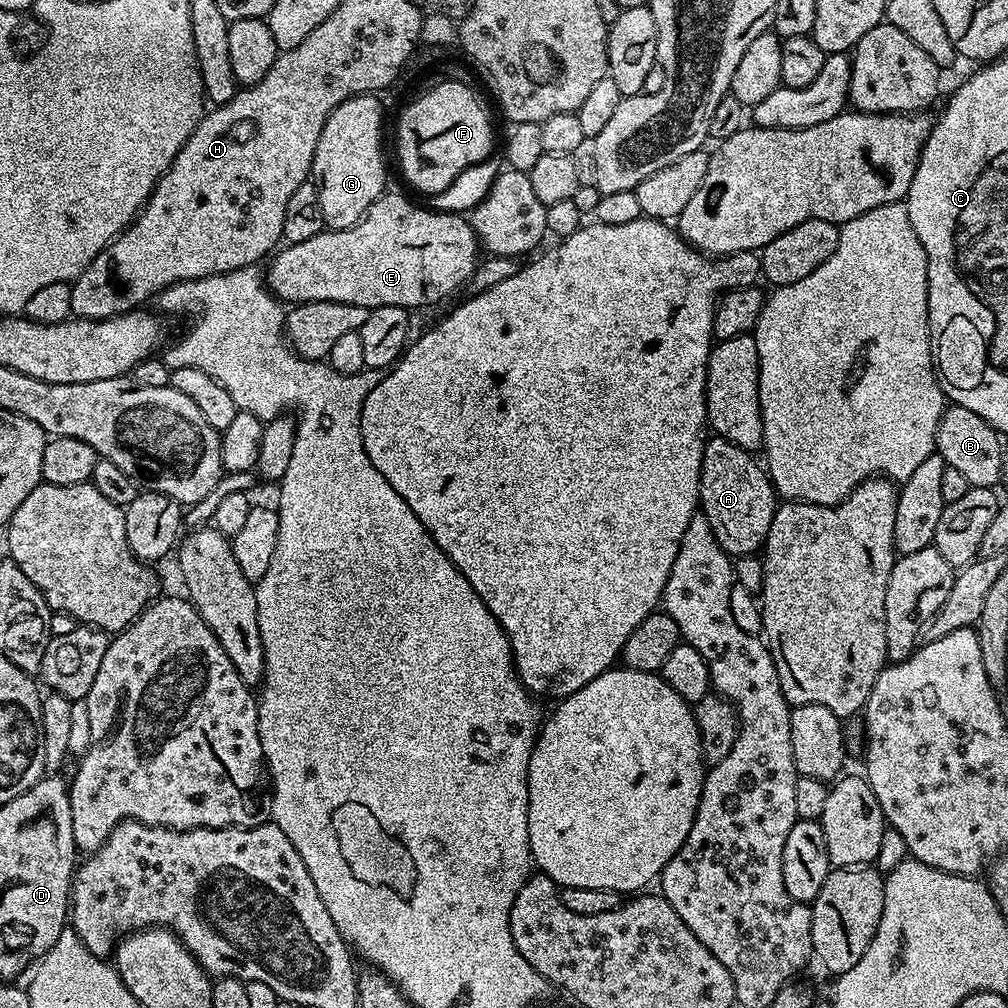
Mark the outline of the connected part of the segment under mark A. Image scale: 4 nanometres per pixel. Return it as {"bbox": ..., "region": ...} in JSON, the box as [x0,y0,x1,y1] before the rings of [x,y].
{"bbox":[698,435,777,558],"region":[[[718,435],[705,439],[698,508],[706,522],[710,522],[710,530],[714,530],[714,538],[718,538],[718,546],[724,552],[733,558],[759,553],[777,507],[776,490],[753,453]]]}

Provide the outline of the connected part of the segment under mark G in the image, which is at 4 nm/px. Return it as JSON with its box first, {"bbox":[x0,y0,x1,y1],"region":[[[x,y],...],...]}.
{"bbox":[311,94,386,230],"region":[[[376,94],[351,96],[342,102],[326,118],[326,126],[322,126],[322,134],[318,138],[318,150],[314,150],[311,179],[318,190],[318,203],[322,205],[322,218],[325,229],[335,230],[349,228],[364,218],[366,210],[379,196],[386,191],[384,185],[384,148],[380,139],[384,136],[384,108],[380,105],[381,97]]]}

